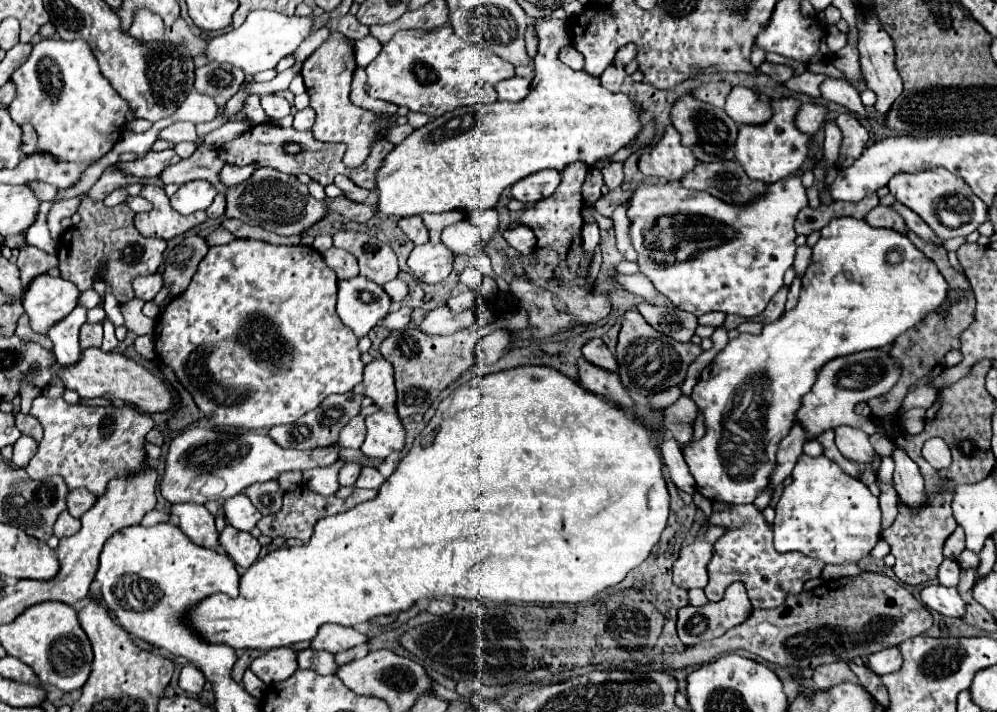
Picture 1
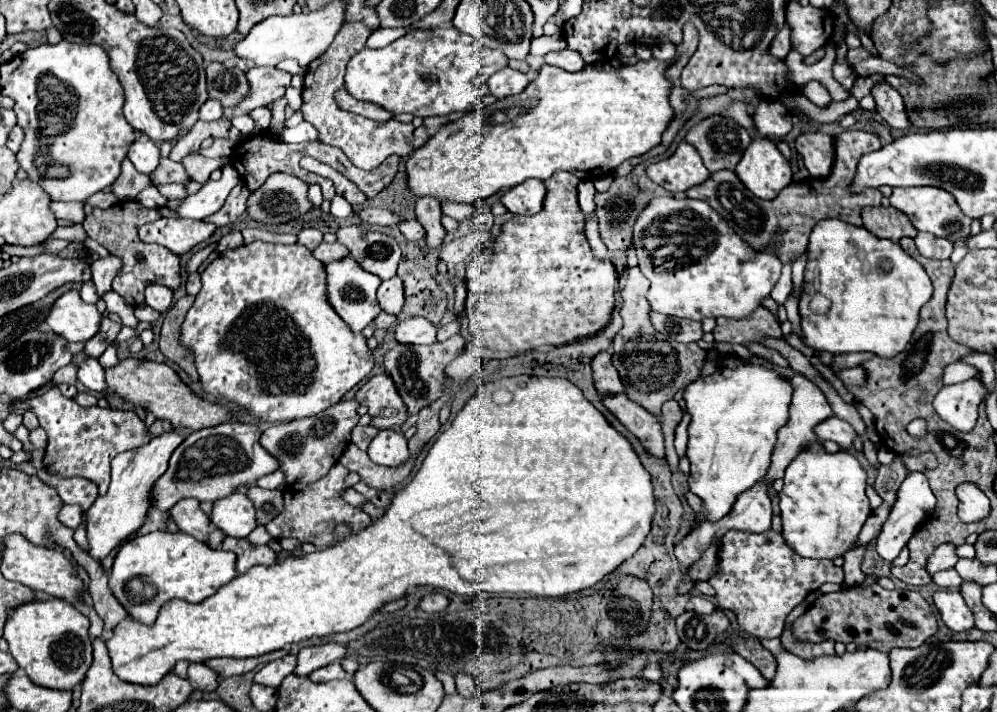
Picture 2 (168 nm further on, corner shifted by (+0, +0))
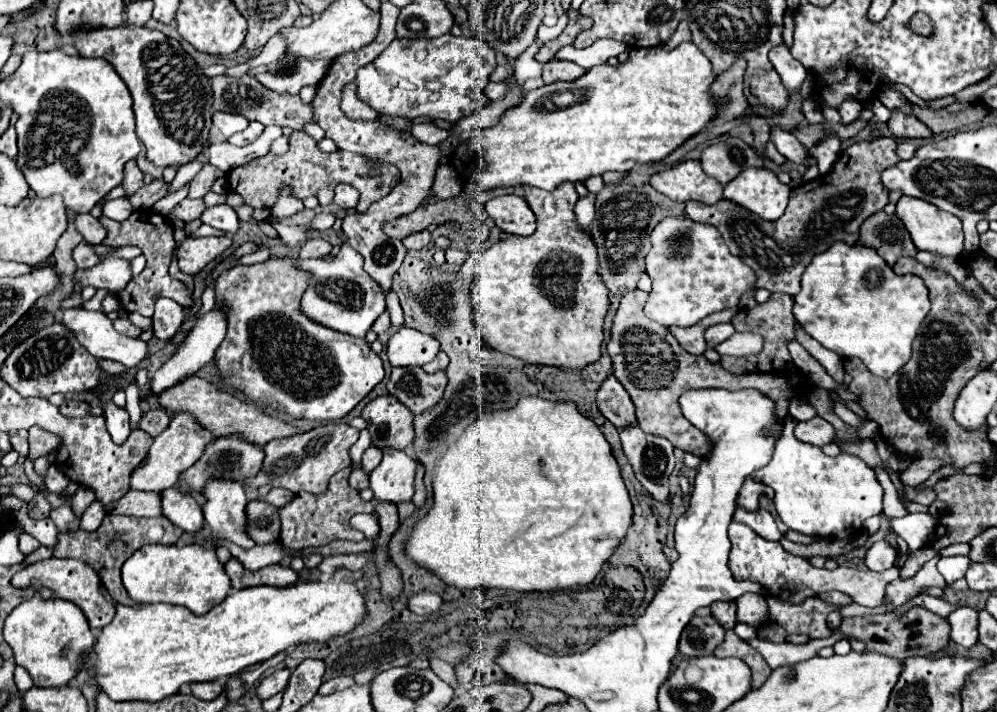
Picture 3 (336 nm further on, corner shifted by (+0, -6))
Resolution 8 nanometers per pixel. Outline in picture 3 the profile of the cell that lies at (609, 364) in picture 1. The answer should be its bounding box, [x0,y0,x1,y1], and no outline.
[598,375,636,431]

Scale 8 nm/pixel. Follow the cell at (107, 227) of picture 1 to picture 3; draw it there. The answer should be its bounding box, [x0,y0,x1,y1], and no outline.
[100,209,194,317]

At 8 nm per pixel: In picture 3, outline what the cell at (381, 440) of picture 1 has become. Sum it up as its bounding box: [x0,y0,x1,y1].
[370,449,416,503]

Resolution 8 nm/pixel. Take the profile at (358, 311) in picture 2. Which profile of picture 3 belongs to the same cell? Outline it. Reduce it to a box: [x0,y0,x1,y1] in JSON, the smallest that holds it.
[294,217,386,337]

